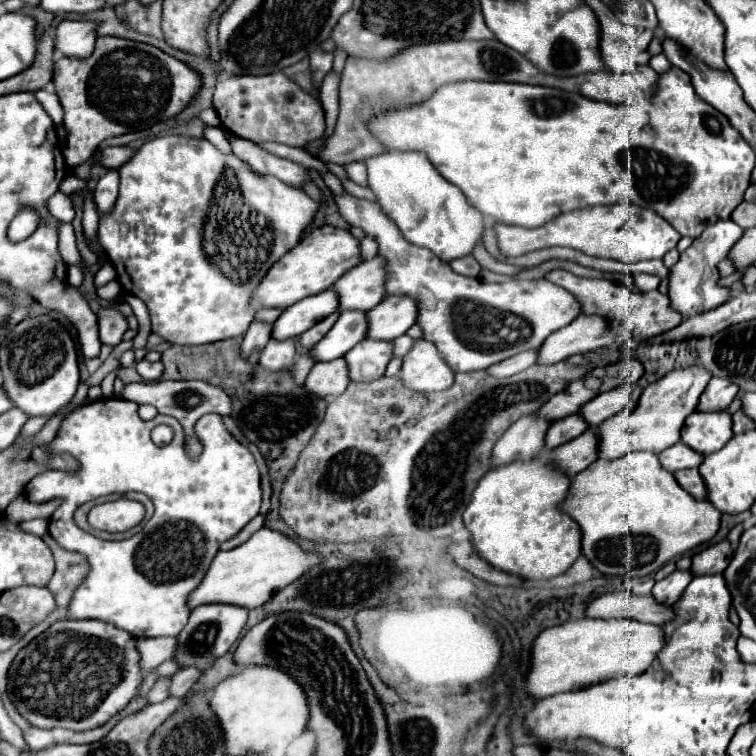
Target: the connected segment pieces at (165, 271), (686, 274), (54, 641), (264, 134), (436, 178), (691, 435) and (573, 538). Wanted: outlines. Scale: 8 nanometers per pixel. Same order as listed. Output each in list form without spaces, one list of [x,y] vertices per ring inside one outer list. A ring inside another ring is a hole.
[[[162,136],[158,140],[146,142],[126,164],[120,166],[120,196],[116,200],[114,210],[108,216],[100,218],[98,240],[100,240],[102,248],[104,248],[104,252],[108,254],[112,266],[118,272],[120,286],[126,292],[138,296],[148,306],[148,314],[150,314],[150,320],[152,320],[152,332],[154,334],[162,336],[170,344],[208,344],[208,342],[218,342],[218,340],[226,340],[226,338],[232,338],[232,336],[242,336],[246,332],[246,328],[250,326],[250,322],[254,318],[254,312],[256,312],[250,306],[250,296],[252,296],[254,288],[258,286],[262,276],[268,272],[268,268],[282,254],[286,254],[290,248],[294,248],[300,242],[304,230],[308,228],[308,224],[312,224],[316,212],[318,212],[318,202],[314,202],[304,190],[292,188],[292,186],[288,186],[288,184],[284,184],[284,182],[280,182],[280,180],[276,180],[272,176],[258,176],[256,172],[250,170],[250,166],[246,162],[242,162],[236,156],[224,156],[218,148],[214,148],[204,138]]]
[[[720,220],[716,224],[710,224],[710,228],[706,228],[702,236],[698,236],[692,242],[692,246],[680,254],[680,260],[670,268],[670,278],[668,278],[670,308],[674,308],[678,314],[682,314],[682,310],[686,308],[696,308],[696,312],[700,314],[718,308],[730,300],[730,288],[720,286],[718,262],[730,254],[730,250],[742,238],[742,234],[744,230],[732,220]]]
[[[60,620],[16,654],[8,670],[8,698],[36,728],[92,730],[106,724],[136,696],[138,660],[136,638],[128,632],[100,620]]]
[[[282,72],[266,76],[230,76],[216,84],[214,108],[222,126],[250,142],[280,142],[304,148],[324,136],[324,110],[310,94],[298,88]]]
[[[384,152],[382,156],[372,156],[366,168],[378,204],[410,244],[428,248],[446,262],[472,256],[474,246],[484,238],[484,218],[468,204],[458,186],[436,172],[422,152]]]
[[[692,412],[682,426],[682,442],[694,452],[706,456],[720,450],[732,438],[732,420],[728,412]]]
[[[540,458],[530,462],[514,462],[502,468],[490,470],[478,482],[470,504],[464,510],[464,526],[472,534],[472,546],[482,560],[492,568],[518,576],[522,580],[550,580],[564,574],[576,558],[582,554],[582,530],[580,526],[558,510],[558,504],[568,494],[570,478],[556,468],[544,464]]]

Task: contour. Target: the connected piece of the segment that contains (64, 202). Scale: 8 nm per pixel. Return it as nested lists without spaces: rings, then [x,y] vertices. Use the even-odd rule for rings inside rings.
[[[56,192],[48,200],[48,208],[50,208],[50,214],[54,214],[60,222],[72,222],[74,220],[74,204],[72,204],[70,194]]]

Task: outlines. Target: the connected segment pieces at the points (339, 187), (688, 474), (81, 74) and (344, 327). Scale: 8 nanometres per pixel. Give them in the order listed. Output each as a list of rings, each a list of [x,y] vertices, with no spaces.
[[[327,172],[326,174],[321,174],[325,184],[330,188],[330,190],[335,195],[341,195],[346,193],[343,185],[338,177],[336,177],[331,172]]]
[[[698,468],[678,470],[678,472],[674,472],[674,478],[694,500],[704,500],[706,488],[702,488],[702,478],[698,476]]]
[[[98,36],[94,54],[86,60],[60,58],[54,64],[52,82],[64,108],[68,128],[64,160],[70,168],[88,162],[106,138],[146,130],[174,118],[202,88],[202,76],[186,62],[168,56],[156,46],[118,36]]]
[[[344,310],[332,330],[308,350],[314,362],[330,362],[342,358],[352,346],[356,346],[366,336],[366,312]]]

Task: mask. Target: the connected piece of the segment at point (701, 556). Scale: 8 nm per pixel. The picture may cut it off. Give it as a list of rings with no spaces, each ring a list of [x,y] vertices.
[[[722,540],[710,548],[704,548],[702,552],[692,556],[692,566],[690,572],[694,576],[704,576],[704,574],[722,574],[726,566],[732,560],[732,546],[728,540]]]

